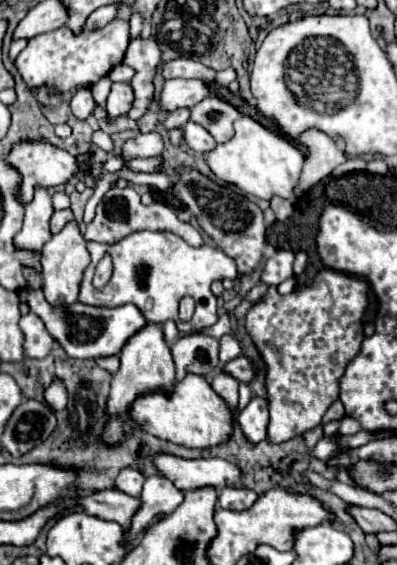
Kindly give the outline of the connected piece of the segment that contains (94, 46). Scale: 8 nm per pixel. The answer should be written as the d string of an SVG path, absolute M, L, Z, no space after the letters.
M122 19L110 21L104 29L96 31L84 29L78 37L68 27L62 27L54 33L44 33L30 39L28 47L16 57L16 67L22 79L30 87L48 85L64 93L76 87L90 87L100 77L108 75L116 65L122 63L128 43L130 43L130 29L128 23Z

